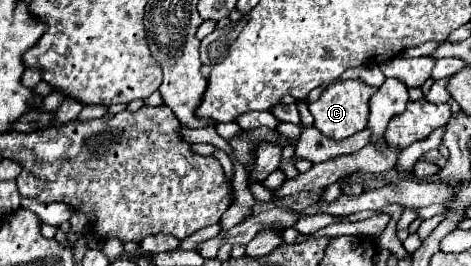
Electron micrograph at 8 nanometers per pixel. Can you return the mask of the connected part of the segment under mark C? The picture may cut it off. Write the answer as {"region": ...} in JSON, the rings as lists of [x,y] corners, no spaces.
{"region":[[[336,81],[320,95],[318,101],[310,103],[308,109],[314,115],[314,127],[330,137],[330,139],[346,139],[354,133],[360,133],[366,129],[368,123],[368,101],[374,95],[374,87],[368,87],[362,81]]]}

